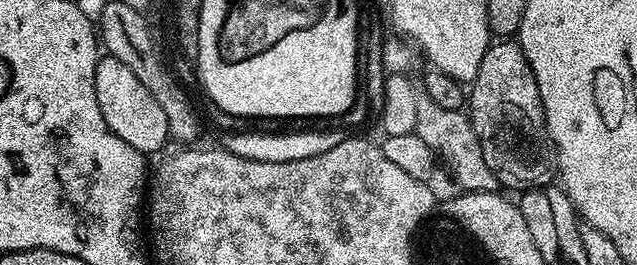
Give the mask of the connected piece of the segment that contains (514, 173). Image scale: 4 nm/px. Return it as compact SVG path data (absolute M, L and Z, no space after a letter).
M490 42L487 53L483 53L479 73L467 91L467 114L479 137L483 161L487 161L487 169L495 173L502 188L528 189L554 182L558 174L557 149L545 124L535 73L531 73L520 42Z

